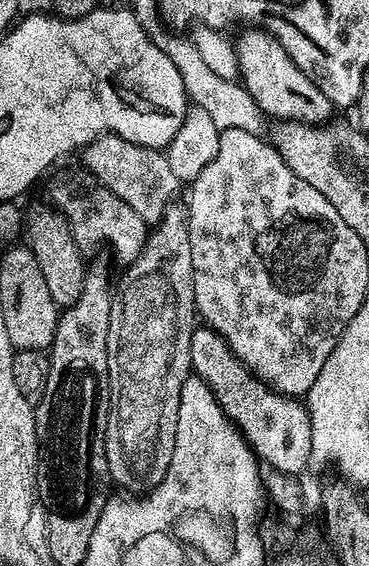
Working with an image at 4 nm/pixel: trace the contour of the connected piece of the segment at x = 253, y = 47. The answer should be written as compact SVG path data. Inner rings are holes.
M257 26L247 29L247 32L236 36L238 71L242 87L248 90L248 94L252 94L260 110L270 118L289 118L303 122L318 122L329 117L326 115L332 112L330 99L302 73L296 62L292 62L276 37Z

